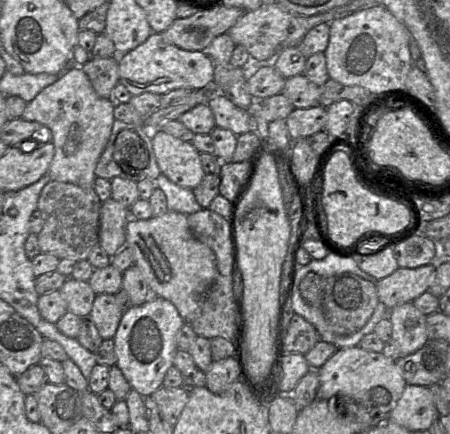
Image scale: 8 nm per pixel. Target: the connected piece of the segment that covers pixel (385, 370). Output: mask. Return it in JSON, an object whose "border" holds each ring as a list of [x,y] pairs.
{"border":[[[359,346],[337,349],[317,370],[320,380],[319,398],[328,400],[334,395],[345,395],[370,410],[376,410],[377,415],[389,414],[407,385],[395,361],[382,352],[364,350]]]}

